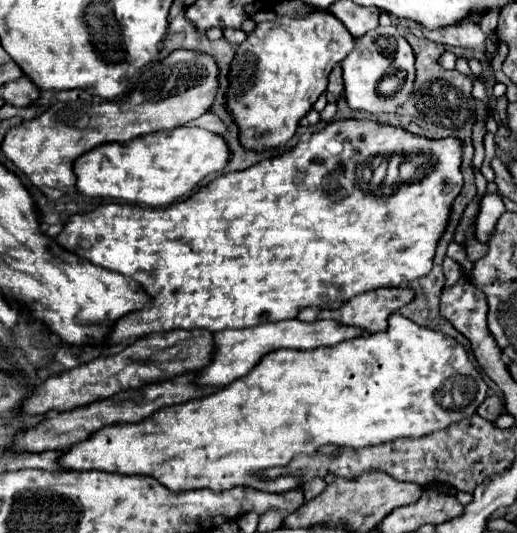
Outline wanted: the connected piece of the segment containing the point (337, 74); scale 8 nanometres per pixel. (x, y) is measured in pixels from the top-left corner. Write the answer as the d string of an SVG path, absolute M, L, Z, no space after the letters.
M336 64L334 70L328 76L328 90L326 90L328 102L336 102L340 98L342 90L344 90L344 84L342 84L342 68Z

